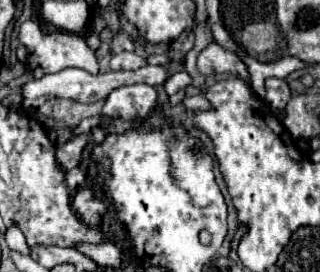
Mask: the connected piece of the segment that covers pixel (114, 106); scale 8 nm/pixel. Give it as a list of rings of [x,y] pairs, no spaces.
[[[126,85],[114,89],[102,109],[104,115],[120,119],[144,119],[156,105],[156,89],[150,85]]]

